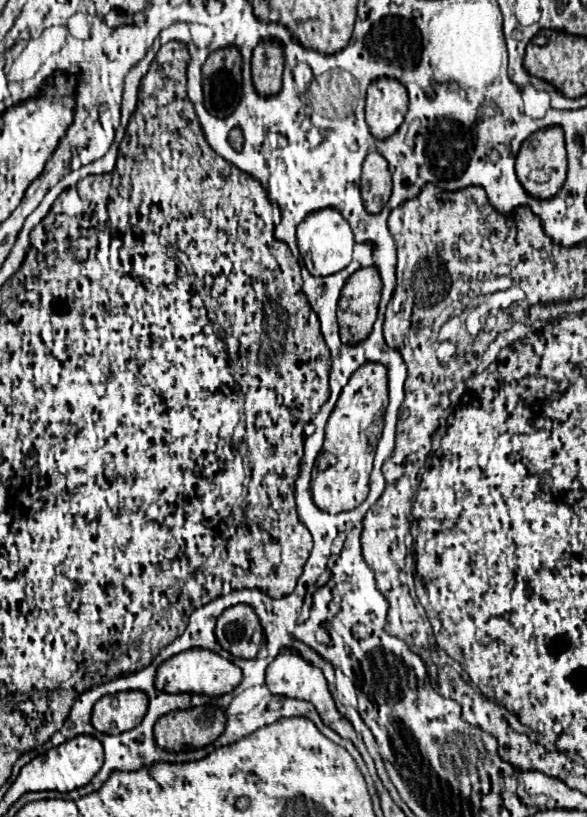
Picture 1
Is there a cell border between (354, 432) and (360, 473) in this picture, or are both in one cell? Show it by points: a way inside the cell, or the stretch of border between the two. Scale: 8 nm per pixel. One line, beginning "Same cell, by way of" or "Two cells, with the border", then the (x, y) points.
Same cell, by way of (361, 471)

